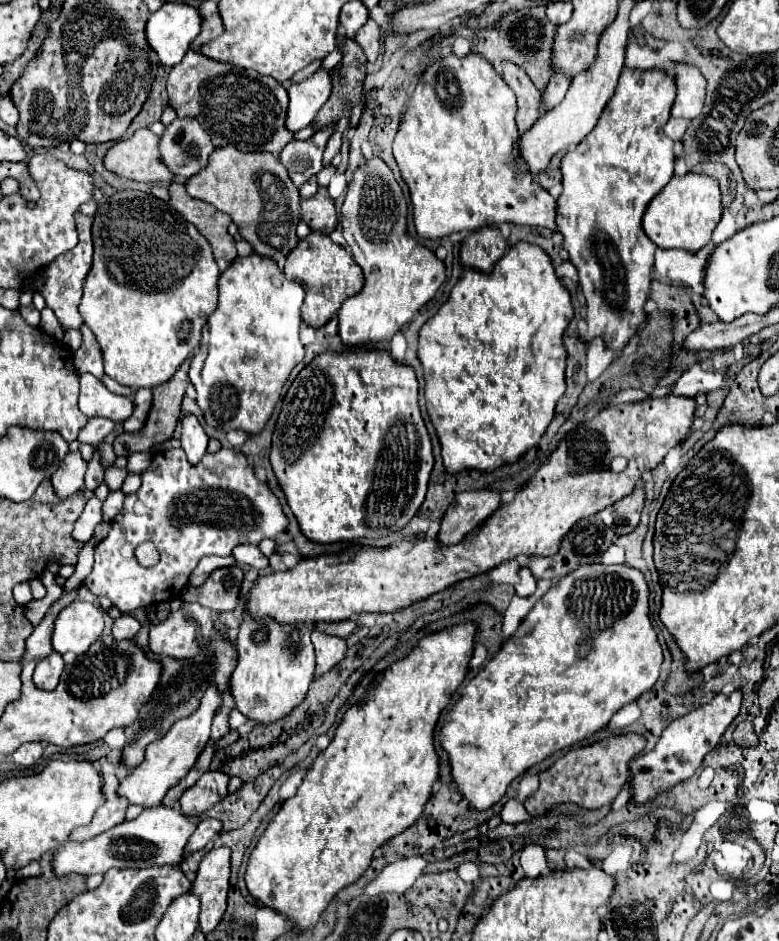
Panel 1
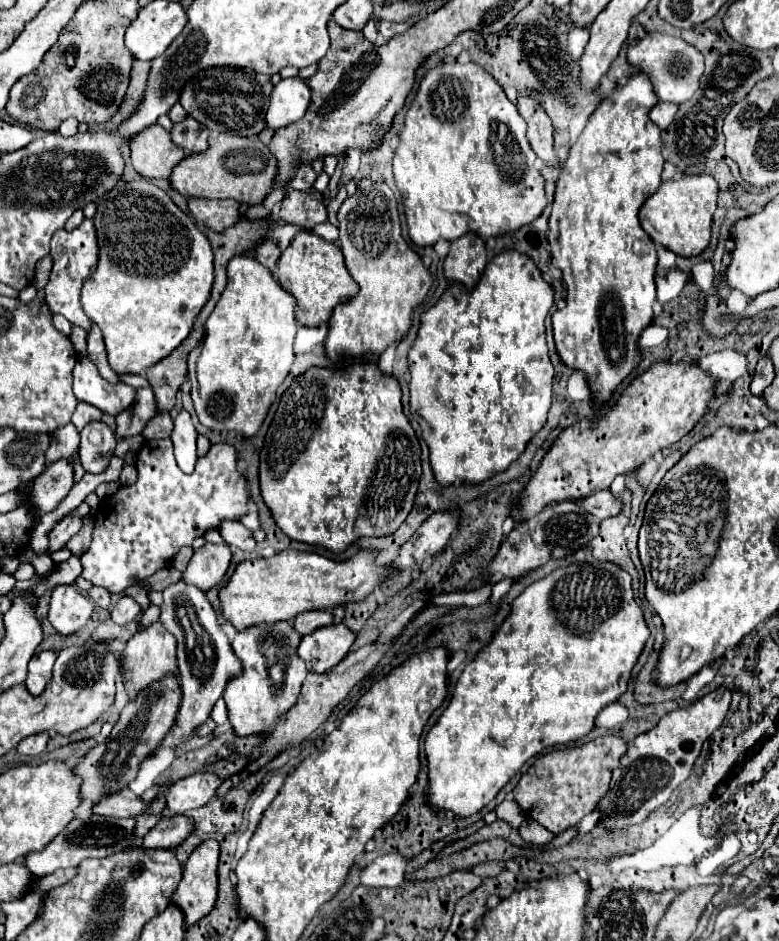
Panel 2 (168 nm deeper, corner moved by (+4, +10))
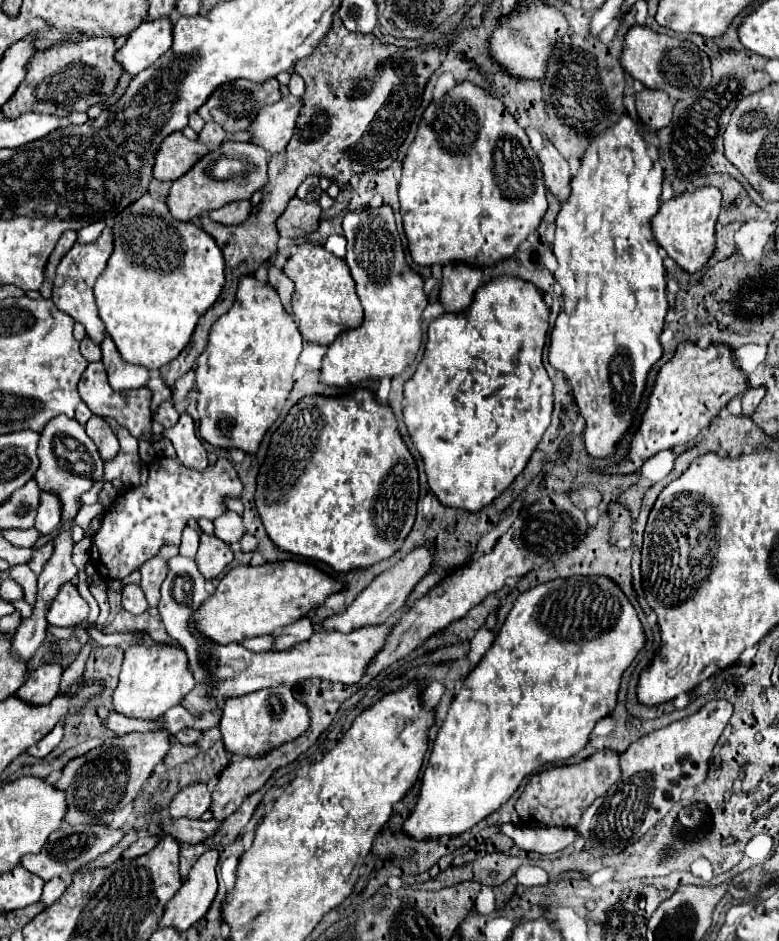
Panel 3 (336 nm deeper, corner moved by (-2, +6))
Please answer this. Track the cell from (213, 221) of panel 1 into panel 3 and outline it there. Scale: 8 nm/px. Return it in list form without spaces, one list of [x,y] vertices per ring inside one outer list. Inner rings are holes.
[[[232,201],[230,205],[224,205],[220,209],[214,209],[208,213],[208,217],[222,225],[240,225],[250,215],[250,201]]]

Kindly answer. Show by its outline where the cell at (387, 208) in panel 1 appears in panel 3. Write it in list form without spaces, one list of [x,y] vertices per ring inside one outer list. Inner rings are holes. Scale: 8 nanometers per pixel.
[[[390,205],[348,211],[342,227],[344,237],[348,239],[348,255],[344,261],[356,281],[356,293],[364,307],[364,321],[360,327],[340,333],[322,361],[320,381],[336,387],[346,387],[348,383],[356,385],[364,379],[400,375],[420,351],[420,315],[428,305],[422,277],[410,269],[404,259],[402,241]]]

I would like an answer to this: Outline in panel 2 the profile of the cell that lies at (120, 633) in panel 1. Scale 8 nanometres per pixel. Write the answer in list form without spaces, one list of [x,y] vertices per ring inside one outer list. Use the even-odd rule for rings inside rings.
[[[122,595],[120,601],[116,603],[116,607],[112,609],[112,621],[118,625],[126,625],[126,623],[134,621],[140,615],[140,611],[142,611],[142,607],[132,597]]]

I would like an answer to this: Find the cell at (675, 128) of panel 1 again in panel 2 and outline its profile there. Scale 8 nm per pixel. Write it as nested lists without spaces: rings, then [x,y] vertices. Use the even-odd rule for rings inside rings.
[[[656,103],[652,109],[650,109],[650,119],[664,131],[672,121],[674,121],[674,113],[676,113],[678,105],[674,103]]]

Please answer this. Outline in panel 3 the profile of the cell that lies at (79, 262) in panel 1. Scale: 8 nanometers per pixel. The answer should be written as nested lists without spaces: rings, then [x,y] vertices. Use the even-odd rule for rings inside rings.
[[[106,227],[102,231],[102,235],[92,241],[92,243],[80,243],[76,241],[72,245],[72,249],[62,257],[58,269],[56,269],[56,279],[54,279],[54,289],[52,289],[52,301],[54,305],[68,313],[74,321],[82,323],[86,327],[86,335],[94,341],[100,343],[106,335],[106,327],[102,323],[102,319],[96,313],[96,303],[94,303],[94,295],[92,295],[92,287],[96,283],[96,279],[102,275],[102,271],[106,269],[108,257],[112,253],[112,231],[110,227]]]

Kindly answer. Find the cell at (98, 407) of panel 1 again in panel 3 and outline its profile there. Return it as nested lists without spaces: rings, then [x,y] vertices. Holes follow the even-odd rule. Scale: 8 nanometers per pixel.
[[[88,363],[86,371],[82,373],[82,379],[78,383],[78,393],[82,397],[82,401],[88,405],[88,409],[94,415],[100,417],[112,417],[116,419],[122,427],[130,429],[130,433],[138,439],[138,441],[146,441],[146,443],[154,443],[154,435],[152,435],[152,415],[150,415],[150,399],[152,393],[148,387],[140,387],[140,389],[130,389],[124,393],[116,393],[112,391],[112,387],[108,385],[108,377],[104,371],[102,363]]]

